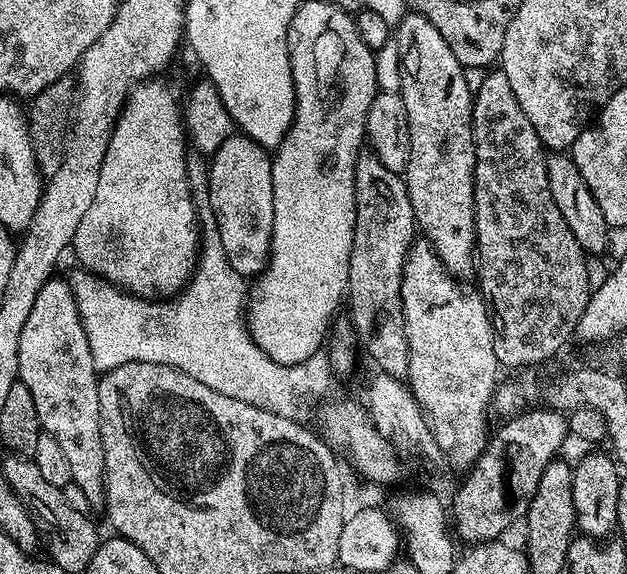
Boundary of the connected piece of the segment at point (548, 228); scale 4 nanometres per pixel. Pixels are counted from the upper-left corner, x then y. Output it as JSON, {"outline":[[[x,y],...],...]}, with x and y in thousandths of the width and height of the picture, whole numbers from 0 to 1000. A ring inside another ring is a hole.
{"outline":[[[796,122],[777,127],[778,134],[758,155],[753,171],[753,232],[756,233],[756,261],[759,287],[756,289],[756,387],[759,389],[759,463],[758,486],[766,486],[762,507],[778,533],[778,547],[785,554],[788,582],[788,617],[805,643],[842,641],[847,634],[861,634],[879,620],[887,620],[900,606],[900,598],[917,587],[922,554],[928,554],[928,540],[935,540],[938,521],[947,507],[946,490],[938,490],[938,460],[928,429],[922,429],[922,415],[909,408],[909,394],[903,394],[903,380],[896,380],[890,359],[884,359],[884,345],[877,340],[874,315],[874,272],[866,247],[858,240],[852,220],[845,220],[845,206],[833,199],[833,185],[826,185],[826,171],[820,171],[820,157],[813,150],[807,129]]]}

